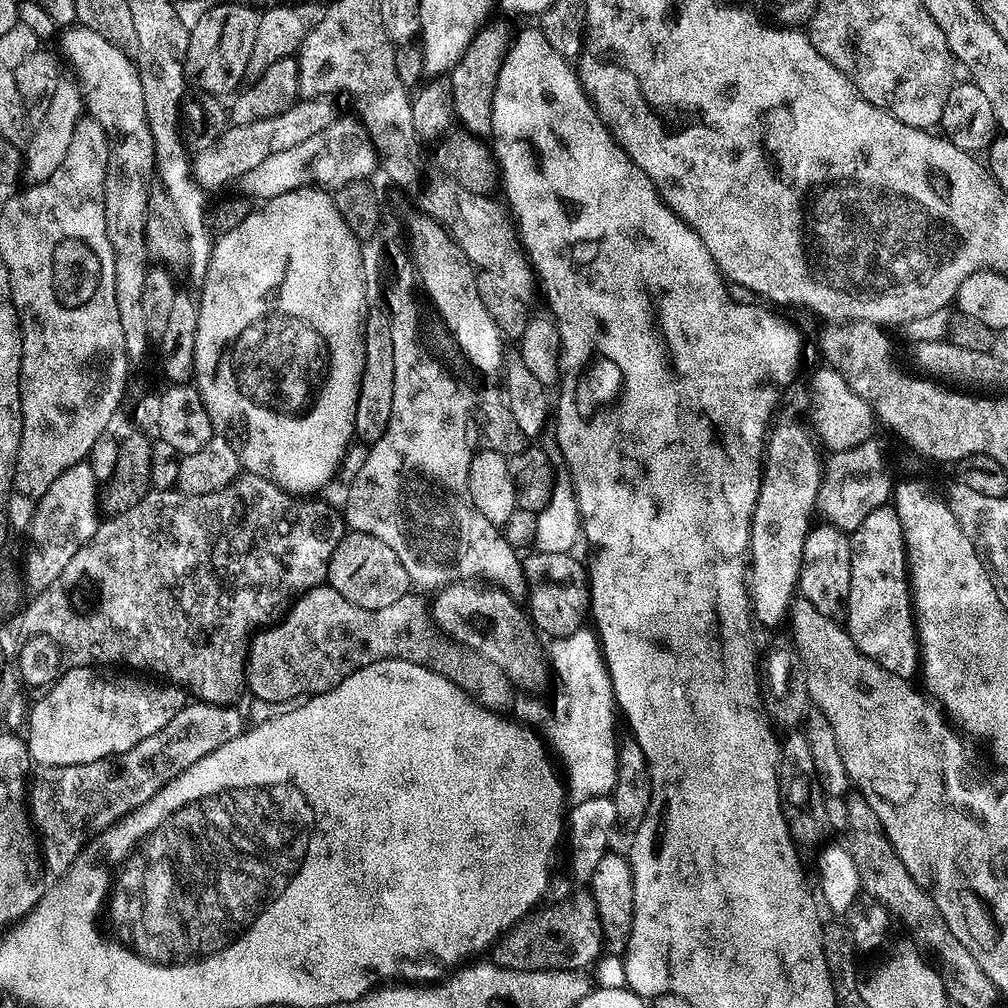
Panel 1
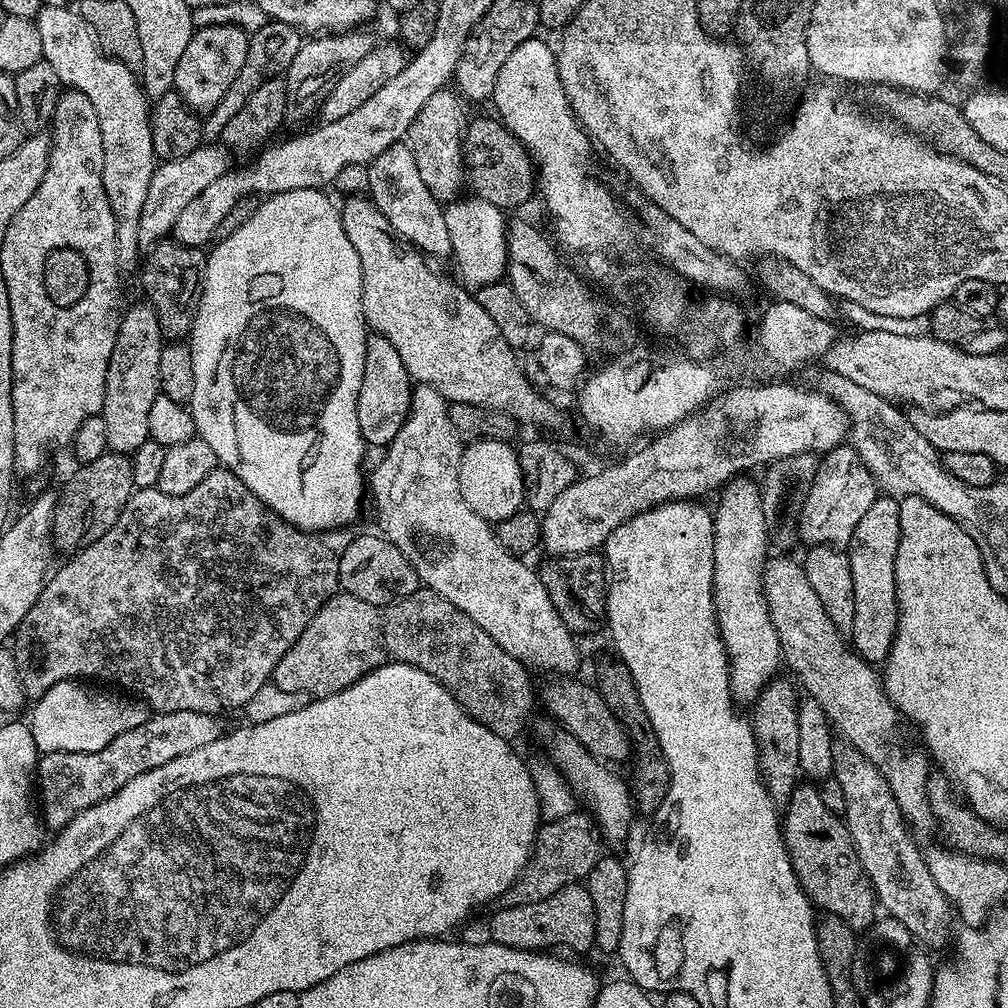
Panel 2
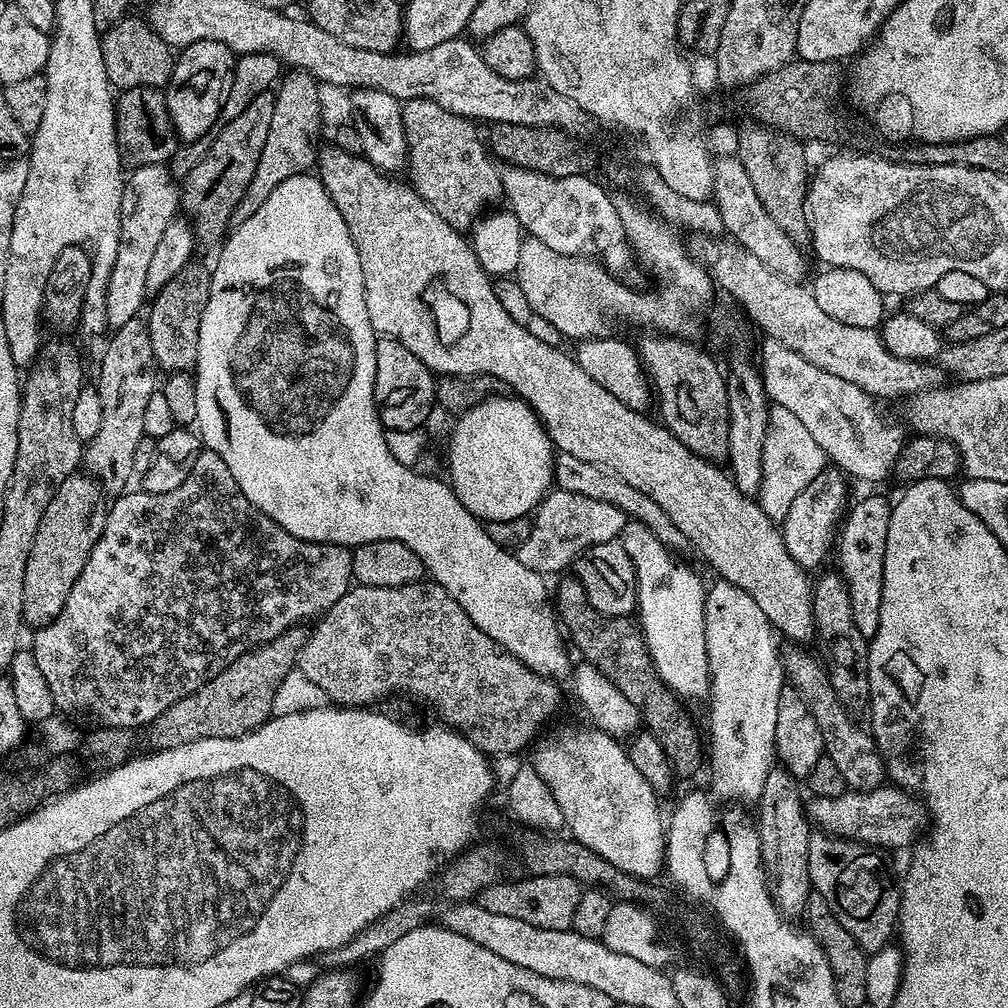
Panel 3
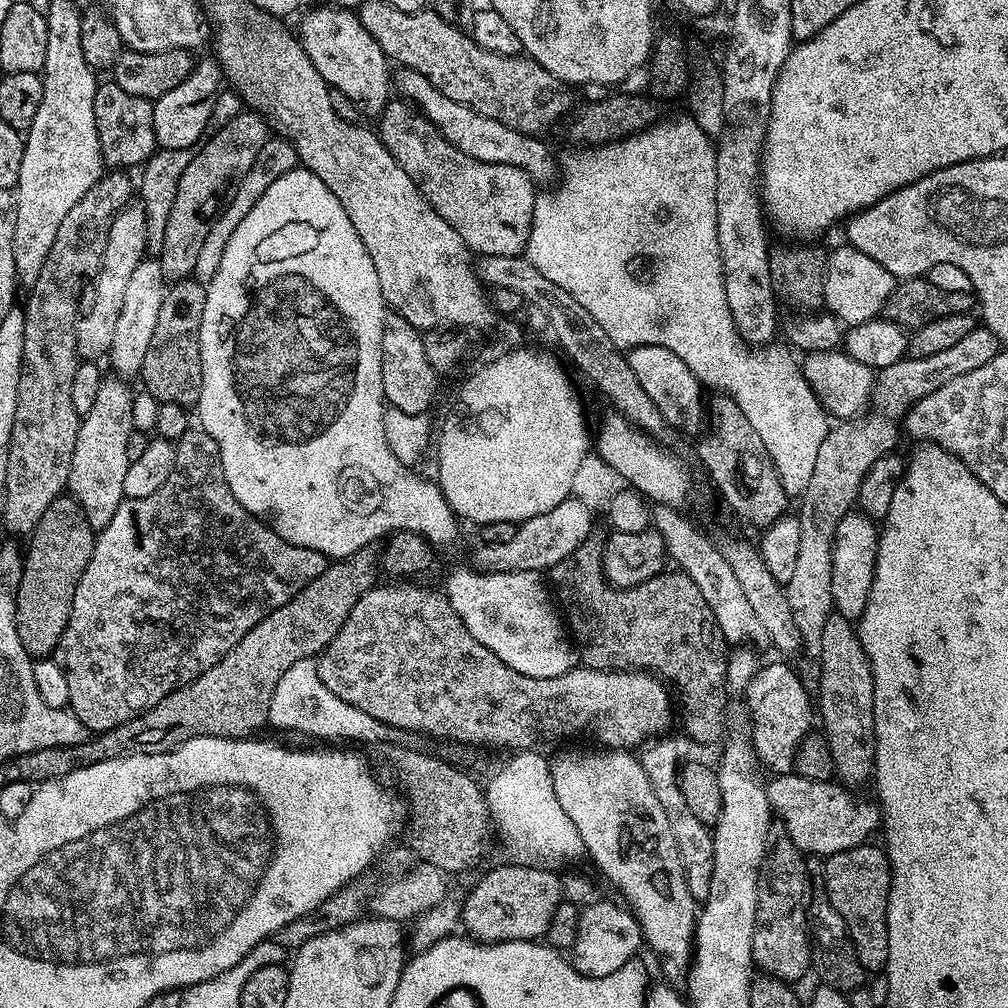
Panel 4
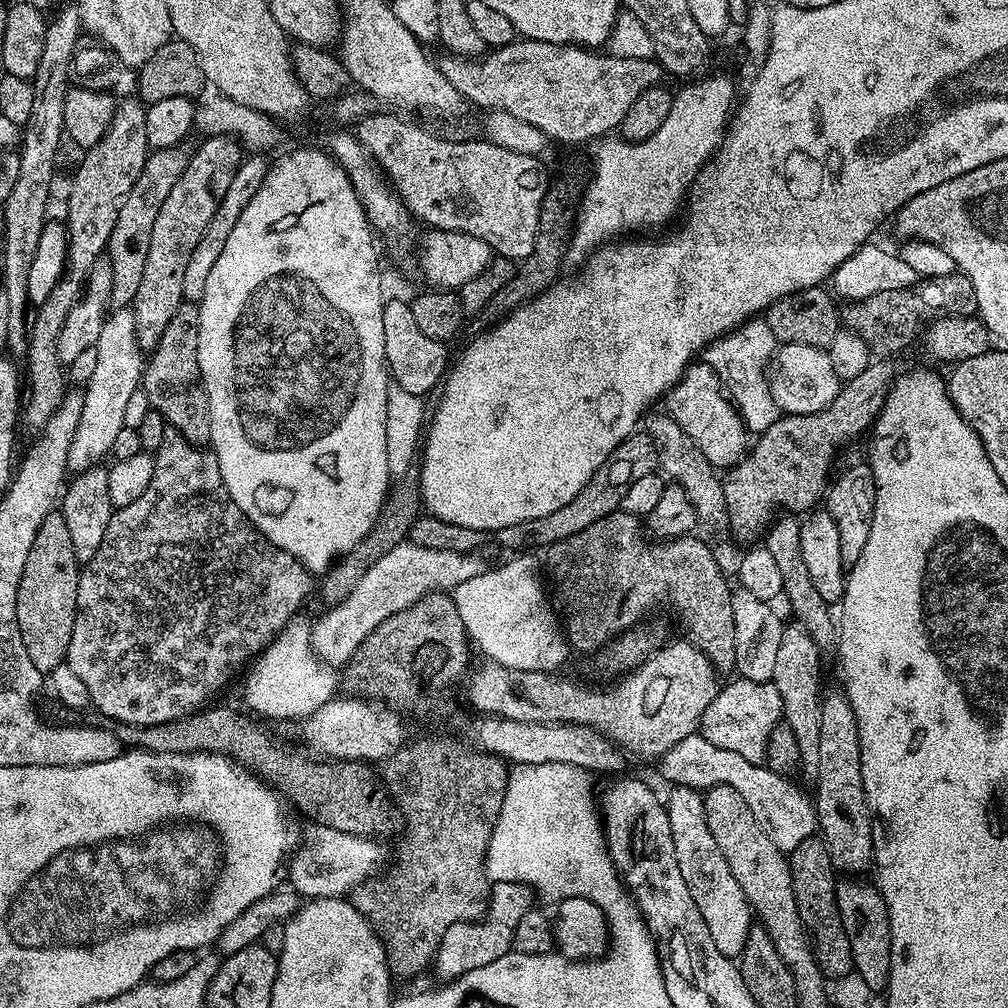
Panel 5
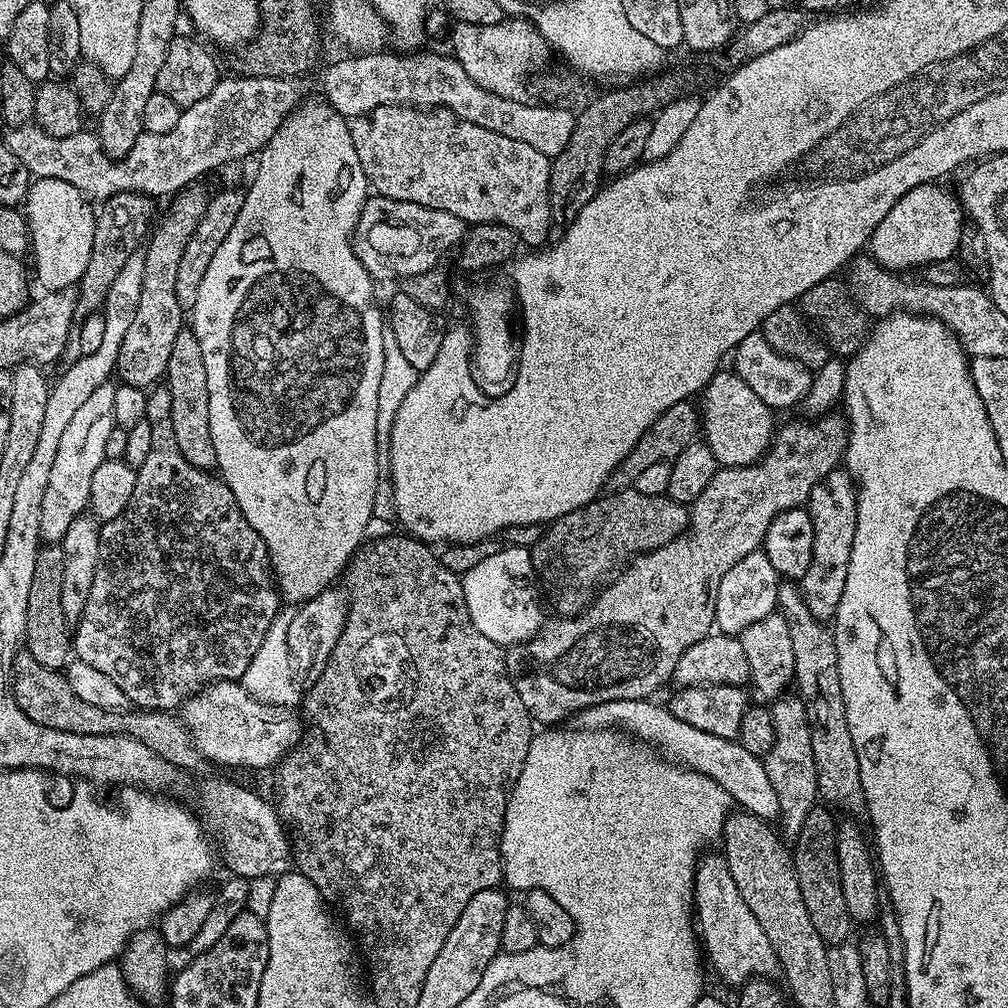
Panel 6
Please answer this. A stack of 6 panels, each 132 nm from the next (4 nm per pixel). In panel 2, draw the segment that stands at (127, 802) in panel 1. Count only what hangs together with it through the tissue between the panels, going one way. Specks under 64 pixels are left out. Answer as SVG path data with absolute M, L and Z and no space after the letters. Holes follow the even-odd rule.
M194 710L162 712L153 715L142 726L118 734L118 738L114 738L114 742L102 746L102 750L43 753L38 760L38 804L42 809L43 823L47 827L49 824L53 830L64 828L79 812L84 812L90 806L110 799L115 792L122 790L122 786L126 786L126 782L130 782L138 774L162 766L182 754L190 754L202 746L210 746L210 742L225 735L226 727L224 728L220 719L219 715L210 712L195 712Z

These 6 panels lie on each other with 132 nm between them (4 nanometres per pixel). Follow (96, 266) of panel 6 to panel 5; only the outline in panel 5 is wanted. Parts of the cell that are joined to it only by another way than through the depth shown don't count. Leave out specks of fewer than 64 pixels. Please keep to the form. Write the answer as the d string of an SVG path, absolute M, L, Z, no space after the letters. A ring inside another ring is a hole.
M185 147L153 149L146 160L142 174L131 187L130 193L118 210L118 219L106 249L106 256L111 266L111 305L126 308L138 292L138 284L142 280L143 267L146 264L147 251L150 250L151 231L154 221L158 218L158 210L174 188L177 178L181 177L188 165L189 151Z

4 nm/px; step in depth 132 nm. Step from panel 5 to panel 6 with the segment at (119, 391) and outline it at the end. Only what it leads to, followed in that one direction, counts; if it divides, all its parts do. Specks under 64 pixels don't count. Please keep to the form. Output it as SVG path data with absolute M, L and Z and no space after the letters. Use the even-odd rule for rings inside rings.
M109 382L98 386L85 404L74 414L74 419L66 426L58 451L54 457L54 467L50 470L50 479L46 485L46 494L42 498L42 526L40 538L44 542L58 542L66 534L70 522L88 508L90 481L94 478L98 466L102 466L106 454L106 441L110 430L114 430L114 390L116 384Z

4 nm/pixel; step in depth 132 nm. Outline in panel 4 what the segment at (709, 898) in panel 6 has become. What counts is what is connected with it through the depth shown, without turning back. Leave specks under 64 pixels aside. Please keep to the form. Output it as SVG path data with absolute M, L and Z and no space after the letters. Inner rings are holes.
M652 738L639 745L638 759L642 770L646 770L646 778L650 778L650 790L654 790L654 798L662 802L662 810L666 810L666 818L670 818L670 831L674 834L674 846L678 846L678 858L686 878L686 886L690 894L698 902L704 901L710 894L710 874L714 872L714 848L709 825L703 824L694 814L690 814L690 806L682 798L680 790L680 766L682 757L676 744L668 738Z

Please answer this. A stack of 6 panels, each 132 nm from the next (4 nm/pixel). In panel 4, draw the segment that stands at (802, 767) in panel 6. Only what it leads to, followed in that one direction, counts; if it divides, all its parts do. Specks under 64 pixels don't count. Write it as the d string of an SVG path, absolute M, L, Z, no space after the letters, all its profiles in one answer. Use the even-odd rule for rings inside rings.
M977 326L970 334L966 334L966 338L962 338L962 342L957 342L938 354L908 356L894 362L894 366L886 366L875 373L871 407L893 408L897 414L903 414L923 396L938 390L938 386L950 382L950 378L958 378L958 374L970 374L970 370L986 366L986 362L990 362L990 358L994 358L1001 348L1000 341L989 328ZM865 411L863 414L853 416L851 420L845 420L829 427L826 438L818 450L818 459L814 461L814 474L810 477L810 486L799 497L800 512L798 511L798 559L794 565L794 574L790 582L784 588L786 598L790 602L790 614L794 616L794 626L798 626L800 638L805 649L809 648L812 654L819 653L820 639L822 638L822 626L826 618L833 615L832 607L832 540L836 536L838 522L850 511L860 496L860 487L874 462L878 458L889 455L896 444L896 428L898 432L898 420L887 416L884 412Z

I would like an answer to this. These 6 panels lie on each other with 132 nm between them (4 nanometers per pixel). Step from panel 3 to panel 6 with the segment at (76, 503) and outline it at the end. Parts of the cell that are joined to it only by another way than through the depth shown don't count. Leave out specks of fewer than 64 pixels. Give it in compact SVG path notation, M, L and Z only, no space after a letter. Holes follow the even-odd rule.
M59 543L43 545L34 562L34 578L30 582L30 598L26 598L26 630L24 644L26 651L42 666L57 670L67 665L74 652L74 632L66 614L62 614L62 573L66 566Z

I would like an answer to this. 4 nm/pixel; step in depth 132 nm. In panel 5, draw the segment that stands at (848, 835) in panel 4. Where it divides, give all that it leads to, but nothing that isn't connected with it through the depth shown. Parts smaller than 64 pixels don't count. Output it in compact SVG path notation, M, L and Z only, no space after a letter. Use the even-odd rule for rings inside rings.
M693 734L682 738L664 756L659 757L660 772L669 780L669 785L681 788L707 790L725 784L734 786L742 798L746 798L746 806L750 806L750 814L758 818L758 826L770 834L770 842L778 846L786 854L791 854L798 842L806 842L806 838L817 835L816 805L813 797L808 796L786 776L779 776L764 764L755 764L742 758L742 754L734 754L734 750L722 750L722 746L714 746L714 742L706 742L706 738Z

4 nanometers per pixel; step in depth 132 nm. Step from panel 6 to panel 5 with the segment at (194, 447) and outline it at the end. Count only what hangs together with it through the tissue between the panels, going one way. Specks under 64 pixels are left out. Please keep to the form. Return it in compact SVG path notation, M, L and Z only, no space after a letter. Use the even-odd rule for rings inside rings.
M185 302L174 310L174 318L166 322L162 336L142 373L142 387L148 393L148 403L164 415L169 428L178 430L186 442L193 446L204 446L210 441L210 406L206 398L204 383L198 366L198 330L200 329L200 305Z

